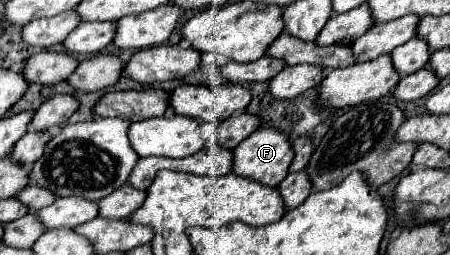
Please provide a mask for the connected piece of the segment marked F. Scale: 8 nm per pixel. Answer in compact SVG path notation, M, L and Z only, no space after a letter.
M258 129L234 149L232 173L278 187L292 163L292 145L276 129Z

